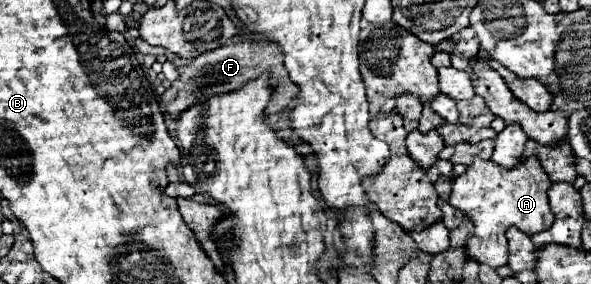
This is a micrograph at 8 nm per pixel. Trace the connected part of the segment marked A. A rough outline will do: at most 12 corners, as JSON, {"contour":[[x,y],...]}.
{"contour":[[474,158],[448,200],[474,224],[466,256],[508,262],[504,234],[550,228],[550,178]]}

